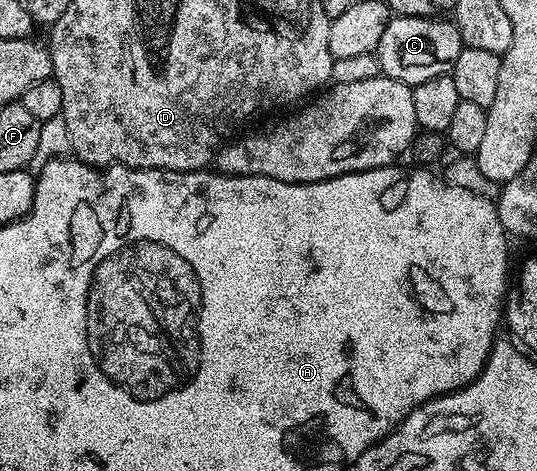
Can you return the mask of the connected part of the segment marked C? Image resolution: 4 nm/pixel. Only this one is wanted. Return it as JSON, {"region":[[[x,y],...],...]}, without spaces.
{"region":[[[392,16],[389,19],[374,53],[383,75],[403,84],[415,86],[422,82],[430,82],[430,78],[451,73],[454,62],[458,62],[458,54],[466,45],[455,22],[448,18],[436,19],[432,16],[422,18]]]}

